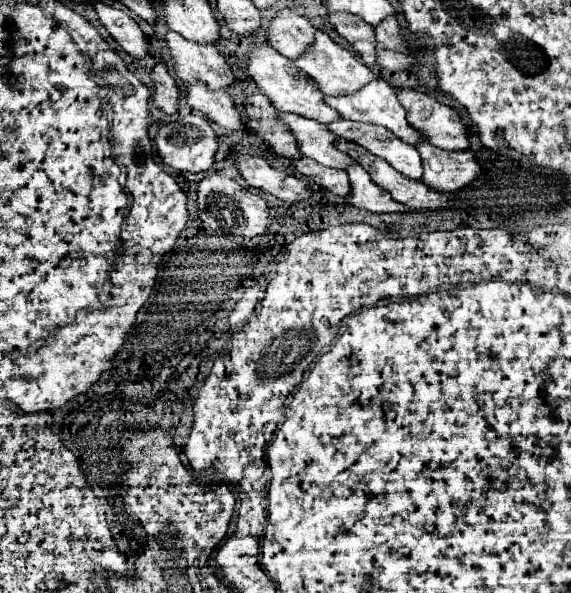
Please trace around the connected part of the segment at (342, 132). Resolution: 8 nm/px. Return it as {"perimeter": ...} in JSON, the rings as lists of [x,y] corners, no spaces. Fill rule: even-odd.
{"perimeter":[[[336,119],[326,125],[332,133],[358,143],[360,147],[368,149],[370,153],[386,159],[396,171],[400,171],[404,177],[420,179],[422,177],[422,163],[418,151],[398,139],[392,131],[386,131],[386,127],[370,125],[362,121],[350,121],[350,119]]]}

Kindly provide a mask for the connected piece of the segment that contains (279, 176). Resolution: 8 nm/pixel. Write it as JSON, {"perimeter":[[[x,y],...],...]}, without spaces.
{"perimeter":[[[240,155],[238,169],[244,181],[260,191],[266,191],[286,203],[302,201],[310,195],[308,183],[304,179],[296,179],[286,171],[272,169],[262,157],[258,155]]]}

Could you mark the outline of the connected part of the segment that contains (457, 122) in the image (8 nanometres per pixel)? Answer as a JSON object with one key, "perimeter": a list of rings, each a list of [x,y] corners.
{"perimeter":[[[400,89],[400,103],[408,111],[408,123],[430,145],[450,151],[468,149],[466,125],[452,107],[438,103],[416,89]]]}

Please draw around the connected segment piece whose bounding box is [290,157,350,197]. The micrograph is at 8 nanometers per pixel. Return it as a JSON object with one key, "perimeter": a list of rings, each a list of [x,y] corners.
{"perimeter":[[[298,157],[298,159],[290,159],[290,161],[298,169],[298,173],[302,173],[310,181],[318,183],[320,187],[324,187],[324,189],[328,189],[328,191],[332,191],[334,195],[340,195],[340,197],[348,195],[350,185],[348,185],[346,171],[324,167],[310,157]]]}

